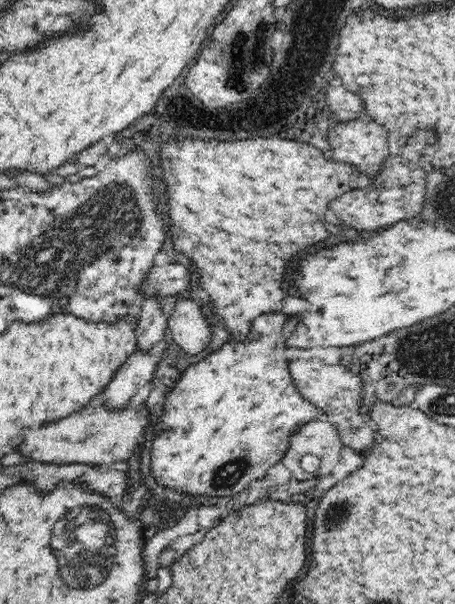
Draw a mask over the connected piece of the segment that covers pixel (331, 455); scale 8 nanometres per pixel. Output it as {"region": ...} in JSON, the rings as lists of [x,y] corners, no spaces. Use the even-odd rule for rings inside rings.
{"region":[[[324,419],[308,421],[298,427],[298,431],[292,433],[288,449],[280,462],[291,472],[291,477],[300,481],[306,481],[313,476],[320,478],[334,471],[343,448],[345,445],[342,444],[338,428],[332,422]],[[308,453],[316,455],[321,461],[319,469],[315,472],[306,472],[300,466],[302,457]]]}

